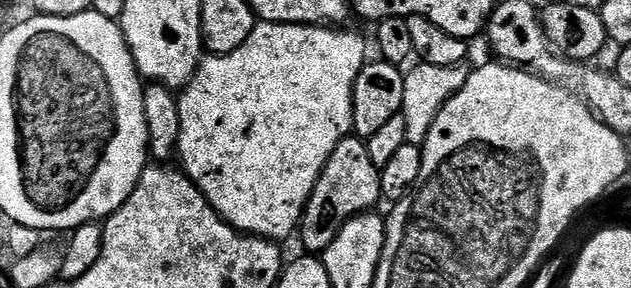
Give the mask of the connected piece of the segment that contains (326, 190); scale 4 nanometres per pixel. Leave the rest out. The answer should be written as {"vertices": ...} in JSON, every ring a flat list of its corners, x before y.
{"vertices":[[356,135,344,137,331,151,331,159,327,159,301,214,299,238,305,248,302,250,309,255,324,254,352,217,370,212,376,206,373,204,381,200,381,171,371,163,368,144]]}

